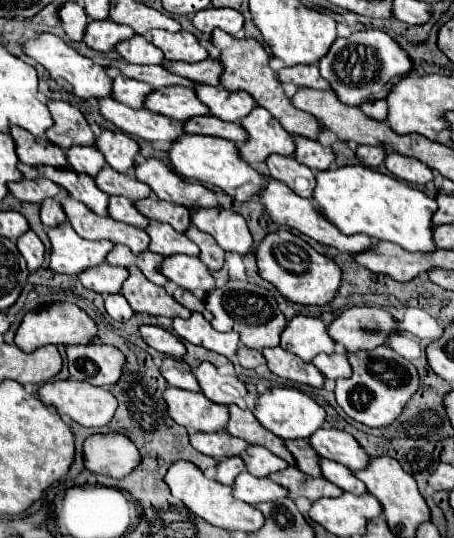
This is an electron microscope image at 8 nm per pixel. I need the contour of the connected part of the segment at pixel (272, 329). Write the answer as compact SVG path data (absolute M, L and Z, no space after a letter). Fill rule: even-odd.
M228 279L222 287L214 287L206 299L206 309L212 313L210 325L216 331L236 331L240 335L240 341L250 349L266 349L266 347L278 347L280 345L280 333L286 327L286 317L276 305L274 295L254 283Z

